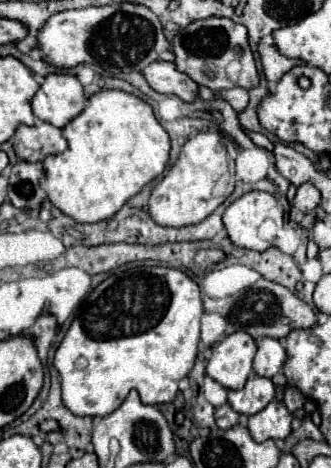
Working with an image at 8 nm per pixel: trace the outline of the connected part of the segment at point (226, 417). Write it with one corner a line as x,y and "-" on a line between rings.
222,404
220,408
216,408
216,424
226,430
226,426
234,426
238,422
240,414
236,410
232,410
230,404

